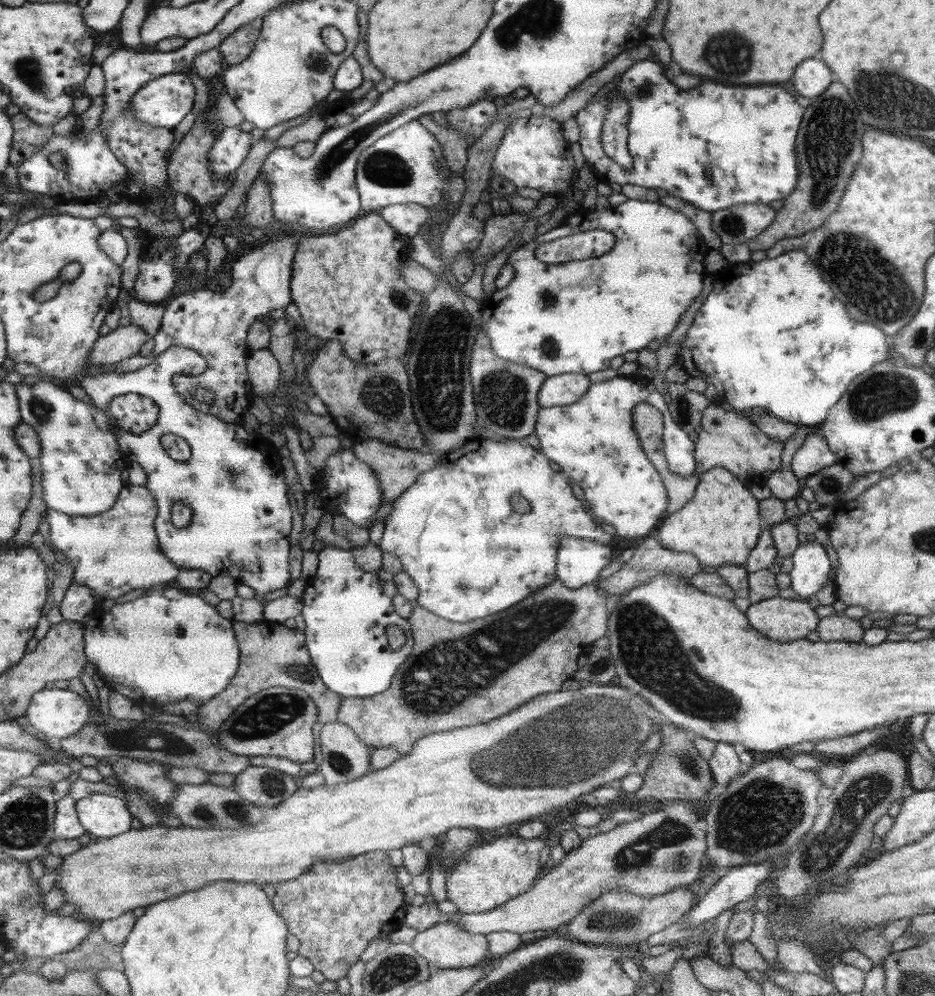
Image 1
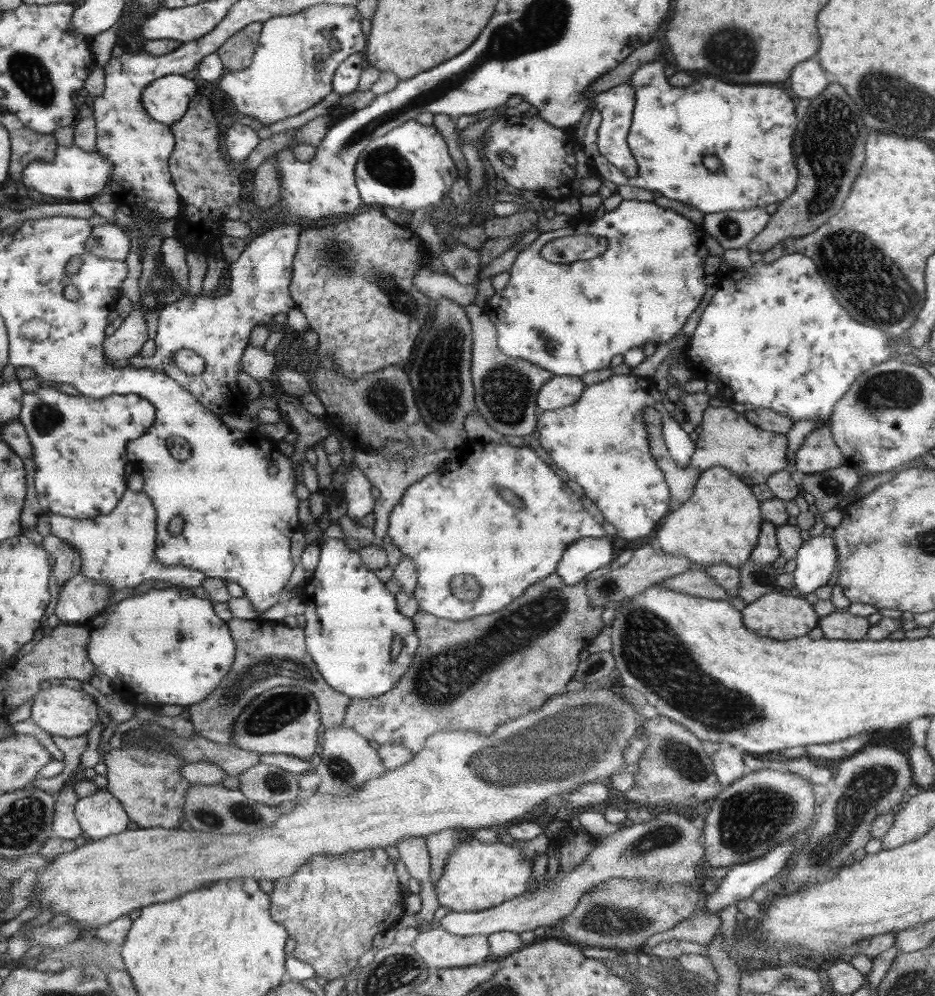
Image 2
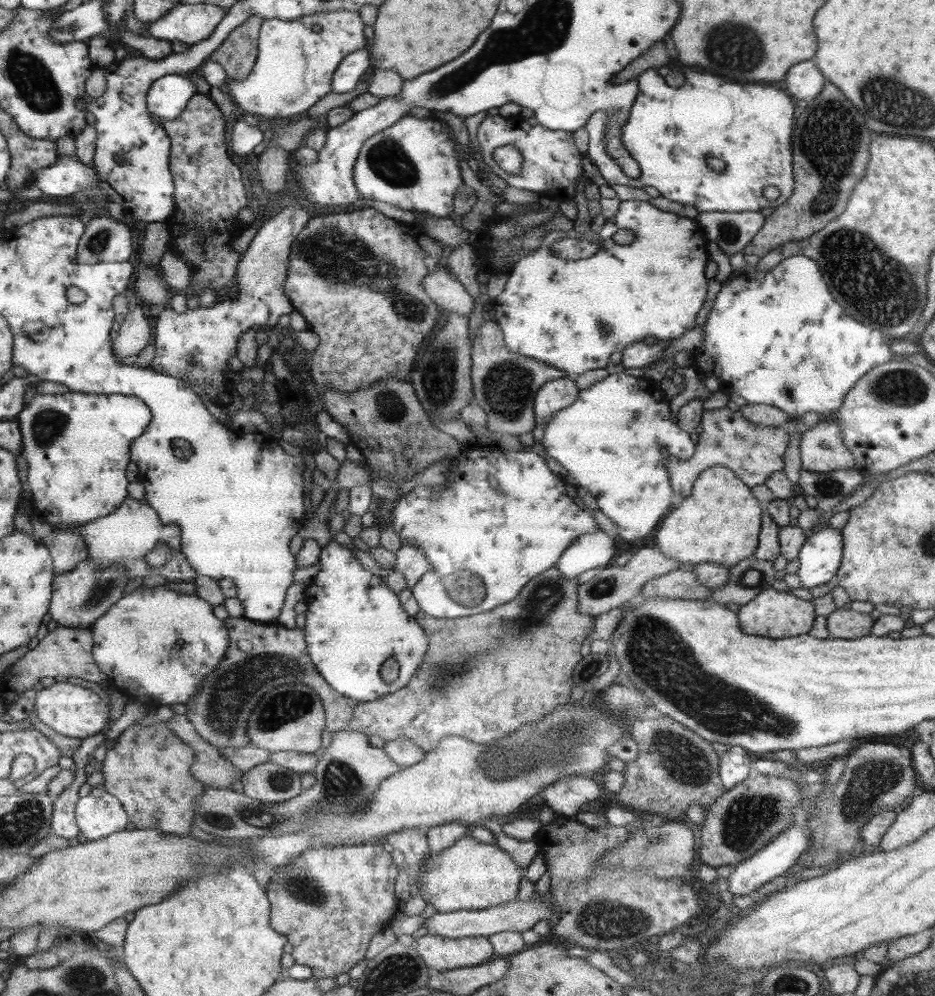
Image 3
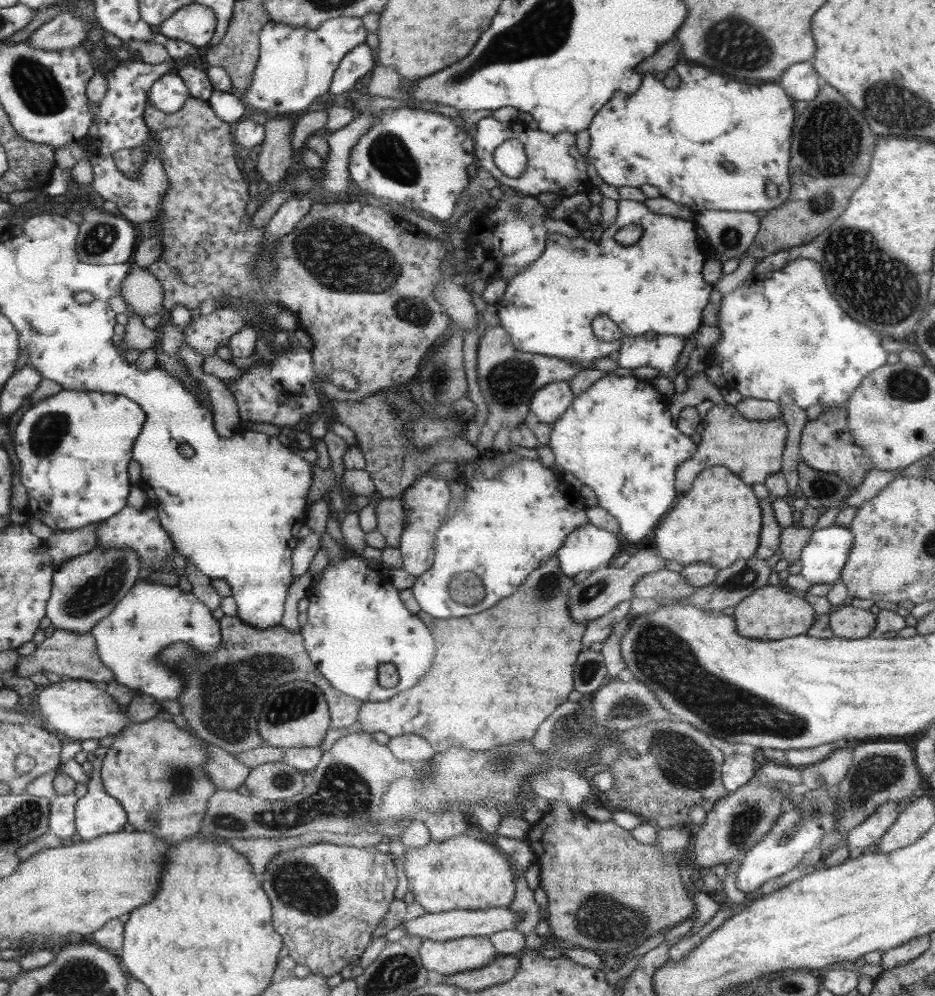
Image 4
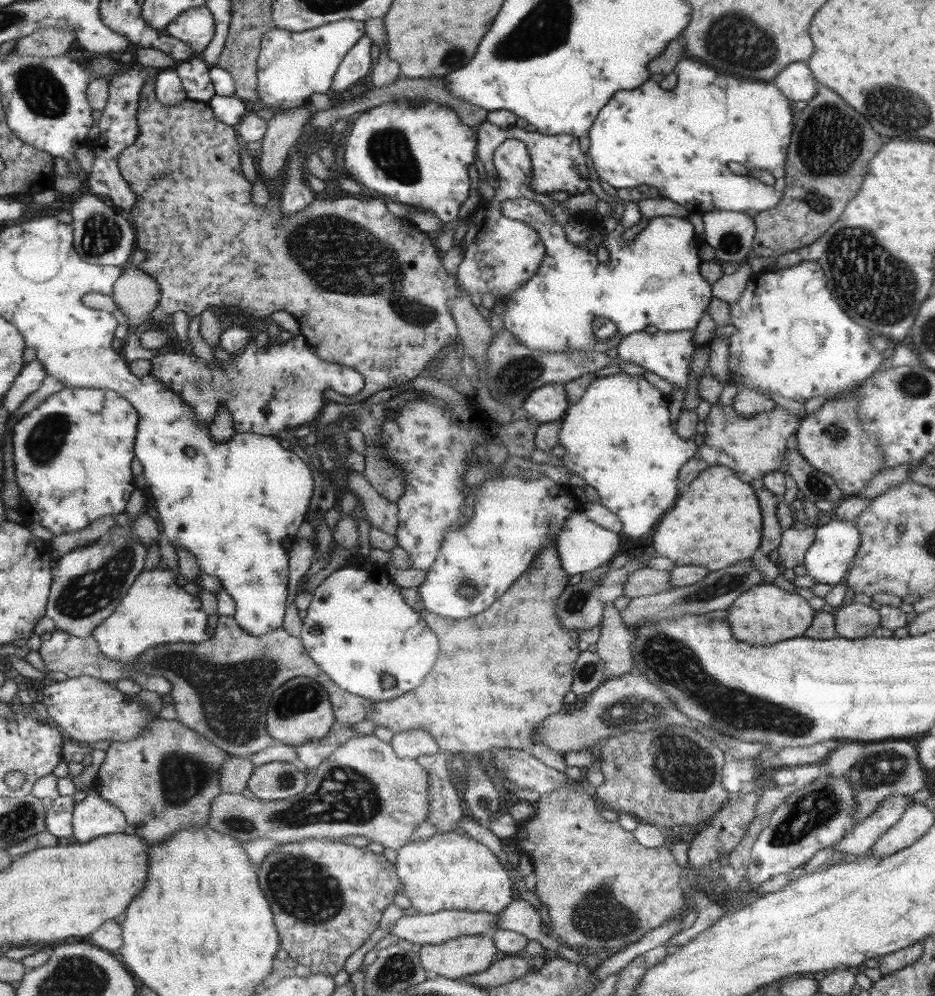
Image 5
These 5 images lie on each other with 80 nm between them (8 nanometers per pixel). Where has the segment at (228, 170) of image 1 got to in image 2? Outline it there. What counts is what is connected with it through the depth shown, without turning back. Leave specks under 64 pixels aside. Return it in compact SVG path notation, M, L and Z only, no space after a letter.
M234 123L226 132L226 143L224 144L223 159L227 160L229 165L231 162L240 162L260 144L261 139L258 138L258 133L248 125Z

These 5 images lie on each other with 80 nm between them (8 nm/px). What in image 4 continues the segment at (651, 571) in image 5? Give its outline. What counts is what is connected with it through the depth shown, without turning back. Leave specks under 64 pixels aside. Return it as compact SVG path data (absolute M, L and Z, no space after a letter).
M660 569L642 575L642 578L634 584L632 597L684 599L696 589L697 587L685 581L681 572Z

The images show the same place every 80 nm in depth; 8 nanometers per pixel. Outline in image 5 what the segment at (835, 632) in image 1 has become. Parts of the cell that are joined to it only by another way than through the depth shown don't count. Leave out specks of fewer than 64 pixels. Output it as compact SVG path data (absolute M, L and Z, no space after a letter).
M863 603L842 605L834 610L836 632L847 639L864 638L880 630L879 612Z

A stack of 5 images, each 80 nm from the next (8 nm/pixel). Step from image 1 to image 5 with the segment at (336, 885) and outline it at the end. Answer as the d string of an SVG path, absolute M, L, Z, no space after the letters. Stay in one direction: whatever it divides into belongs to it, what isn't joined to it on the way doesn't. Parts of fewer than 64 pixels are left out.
M303 839L302 841L283 843L264 858L264 862L260 864L258 870L258 884L266 896L266 900L270 902L270 910L274 912L273 919L276 924L276 930L279 934L280 949L283 948L288 952L290 958L293 958L298 964L303 964L311 968L314 974L334 975L341 969L344 969L346 959L358 950L360 946L370 938L370 935L376 928L378 928L382 913L386 910L389 904L393 903L394 895L400 891L400 884L398 875L396 875L396 868L384 857L384 854L374 854L369 849L358 848L357 846L345 844L337 841L328 841L321 839Z

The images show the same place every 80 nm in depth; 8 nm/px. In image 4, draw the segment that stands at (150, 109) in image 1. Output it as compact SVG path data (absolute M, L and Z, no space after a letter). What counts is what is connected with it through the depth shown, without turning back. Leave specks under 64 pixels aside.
M176 72L163 74L149 90L149 99L156 109L166 114L177 113L190 97L186 83Z

